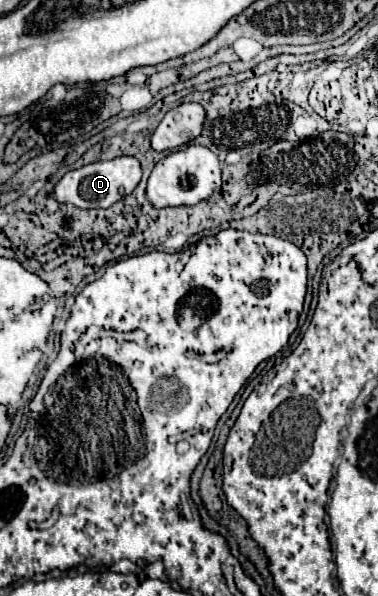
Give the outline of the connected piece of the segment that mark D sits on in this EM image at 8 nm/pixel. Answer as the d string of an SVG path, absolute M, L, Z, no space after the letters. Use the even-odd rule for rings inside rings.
M131 156L113 158L107 162L93 162L81 166L79 170L67 172L55 186L55 198L63 204L73 204L77 208L109 208L117 200L125 198L141 182L141 166Z

